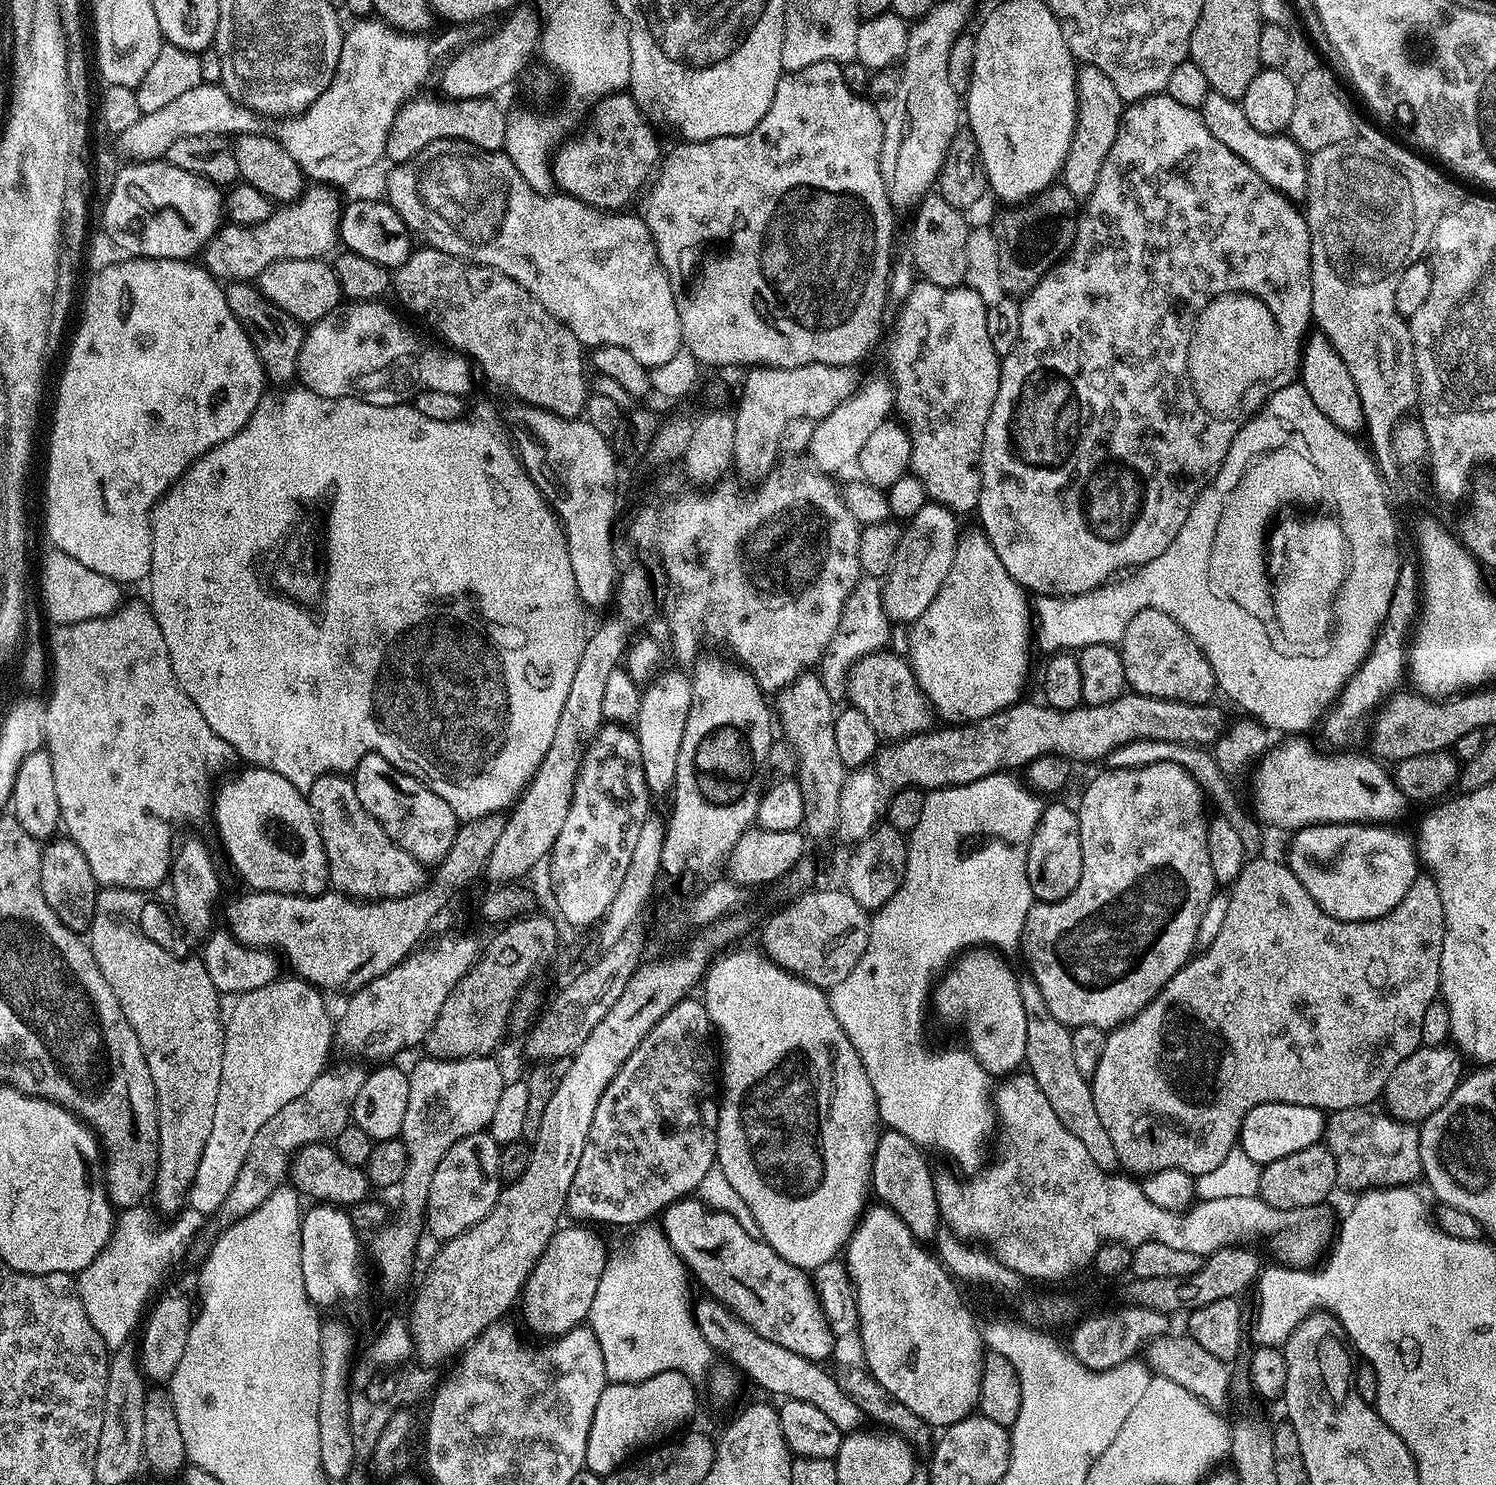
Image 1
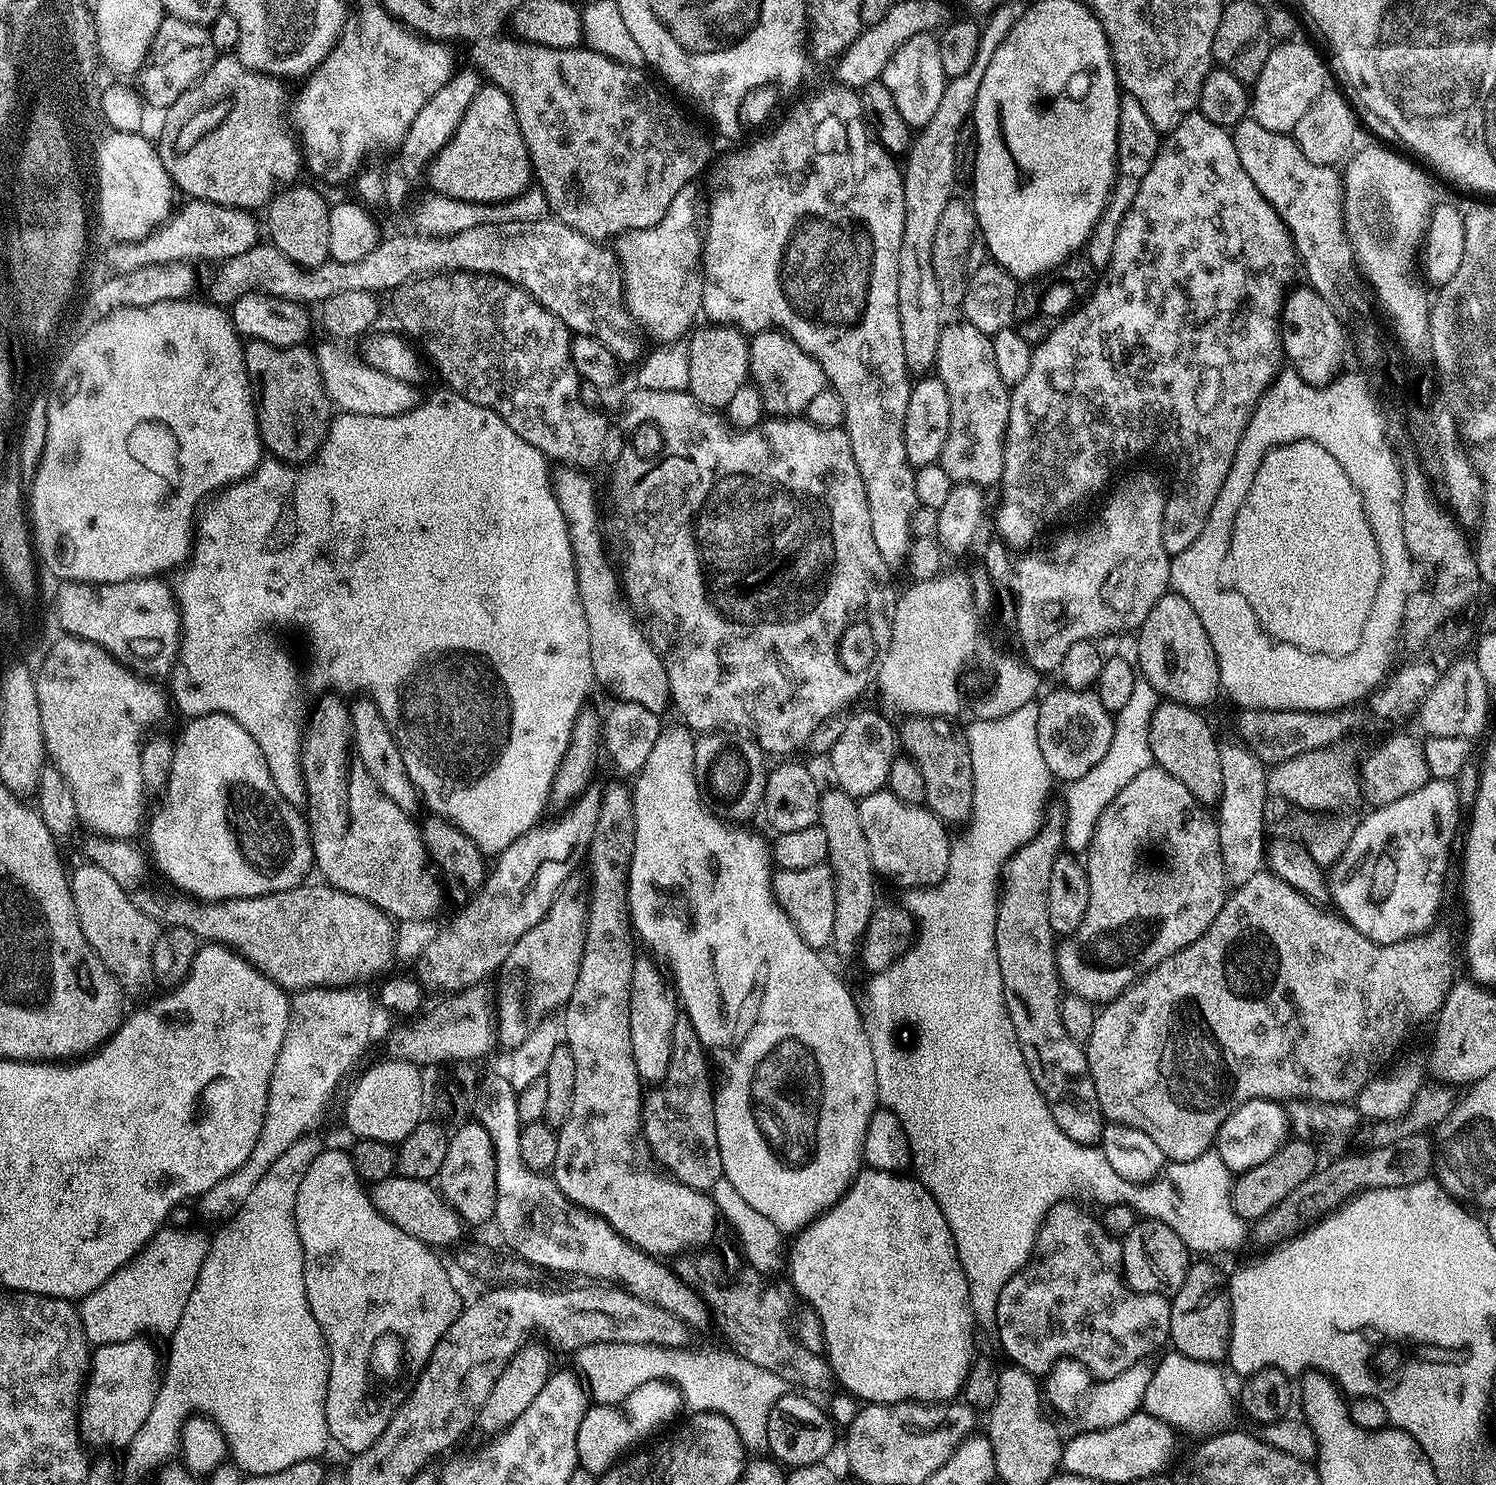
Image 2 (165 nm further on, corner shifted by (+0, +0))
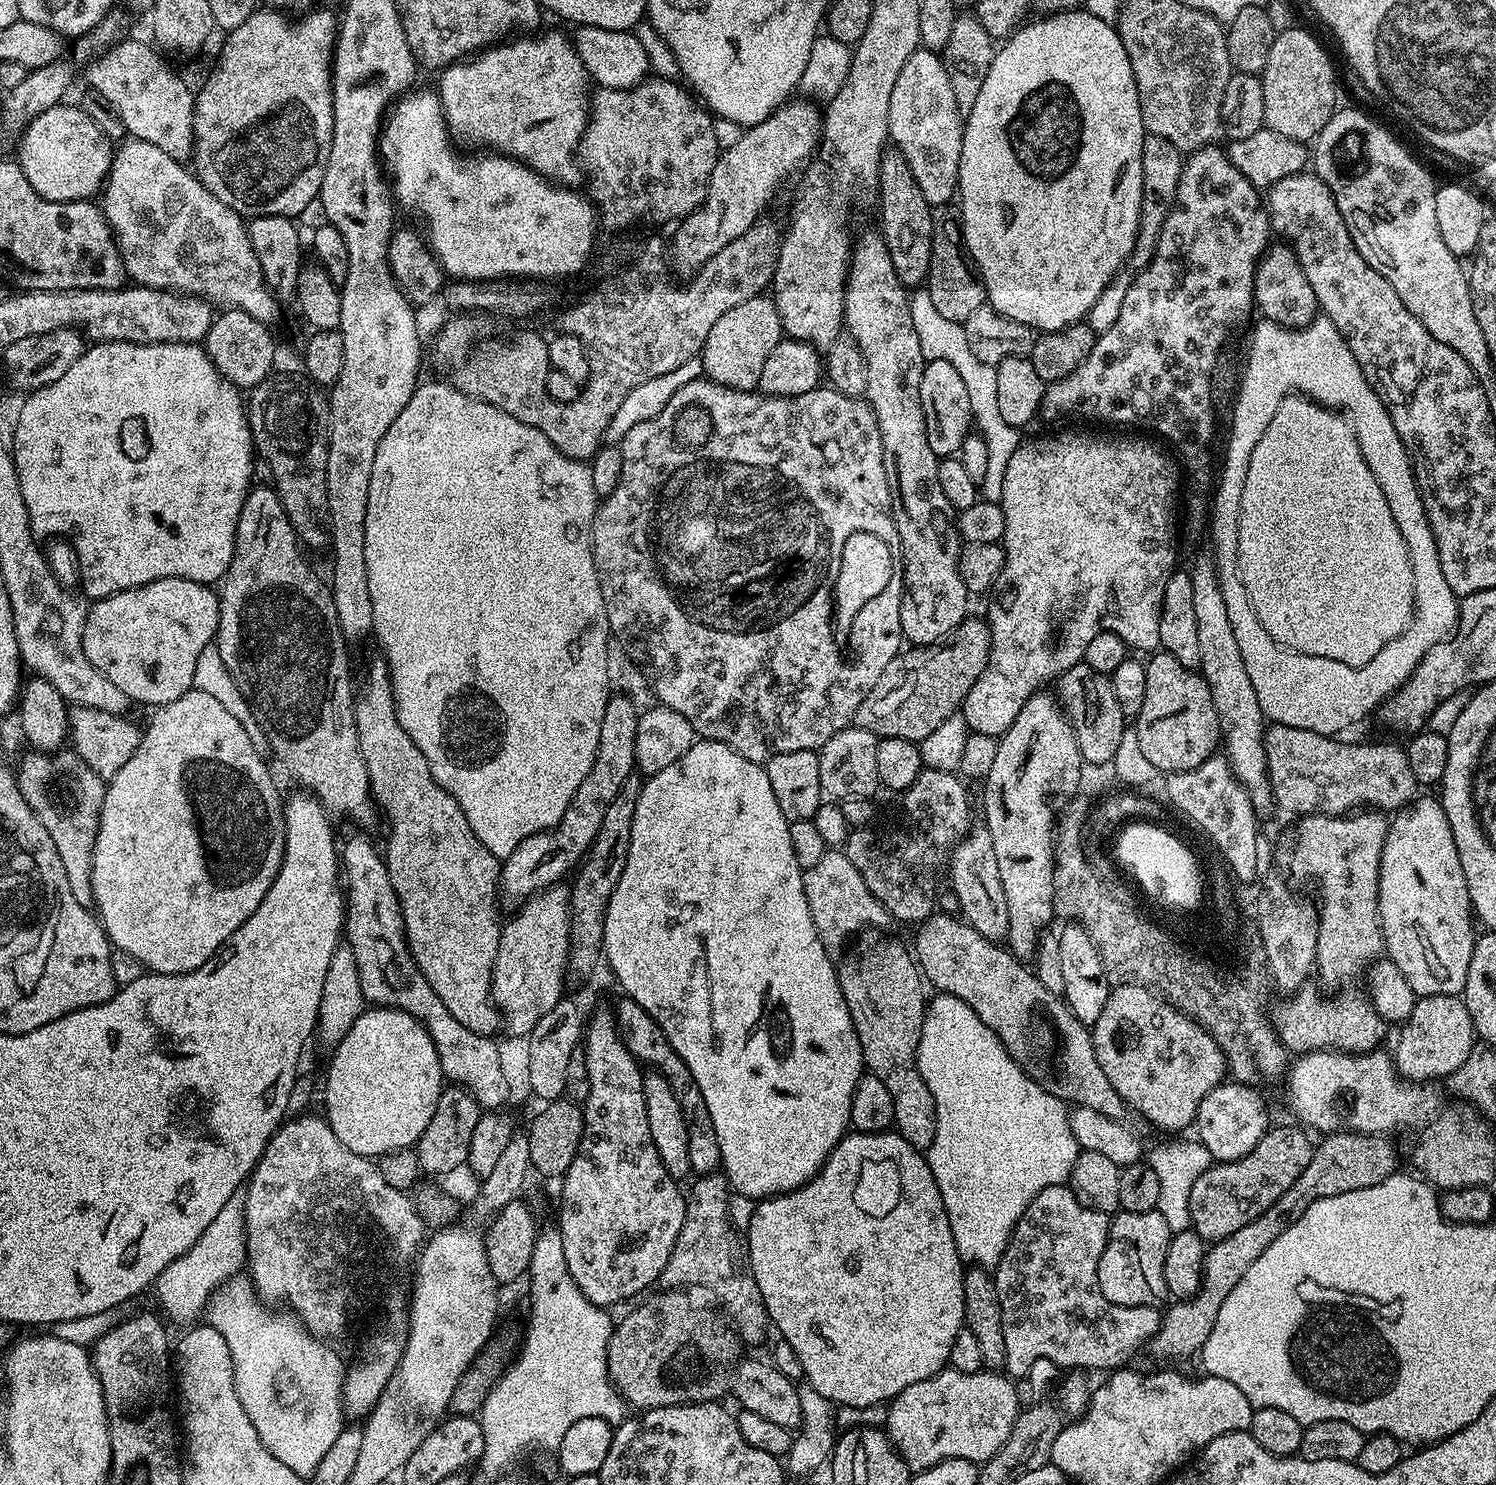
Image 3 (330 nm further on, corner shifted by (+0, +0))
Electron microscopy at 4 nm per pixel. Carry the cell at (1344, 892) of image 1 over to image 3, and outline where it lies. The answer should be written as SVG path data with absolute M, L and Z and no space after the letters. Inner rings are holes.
M1436 798L1420 799L1413 799L1397 815L1401 816L1391 821L1388 837L1382 846L1378 906L1380 928L1384 931L1384 950L1387 959L1392 960L1398 970L1402 970L1406 982L1410 982L1417 997L1460 996L1466 986L1466 970L1470 970L1470 954L1474 954L1478 928L1474 923L1474 909L1470 890L1466 886L1466 874L1458 858L1458 846L1454 842L1444 806Z

